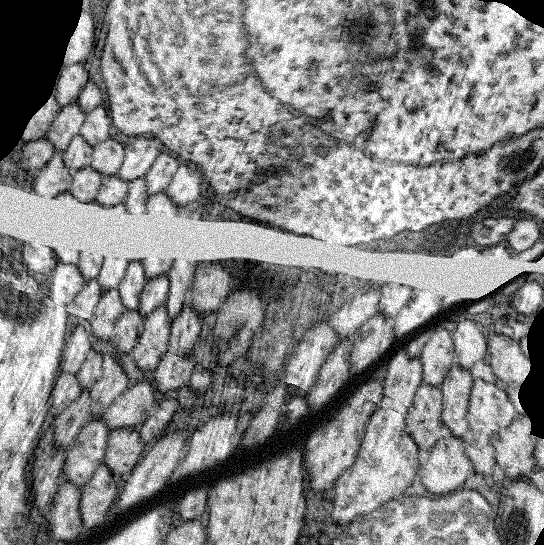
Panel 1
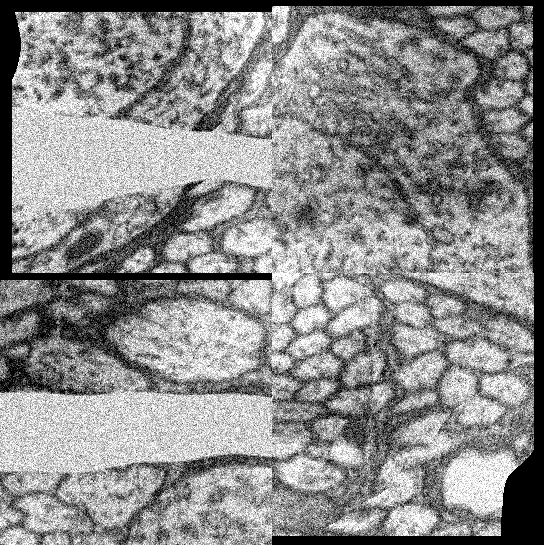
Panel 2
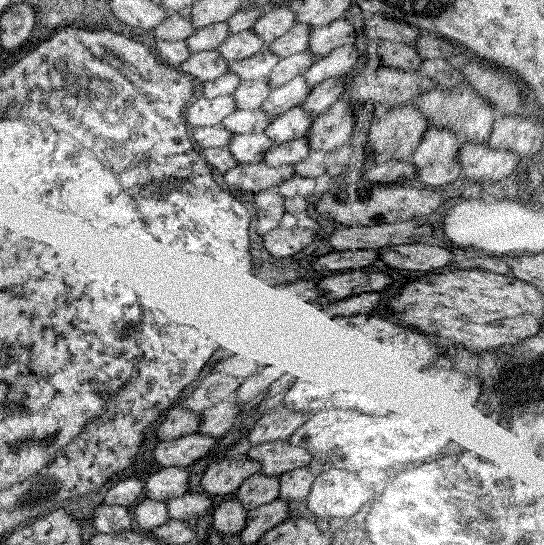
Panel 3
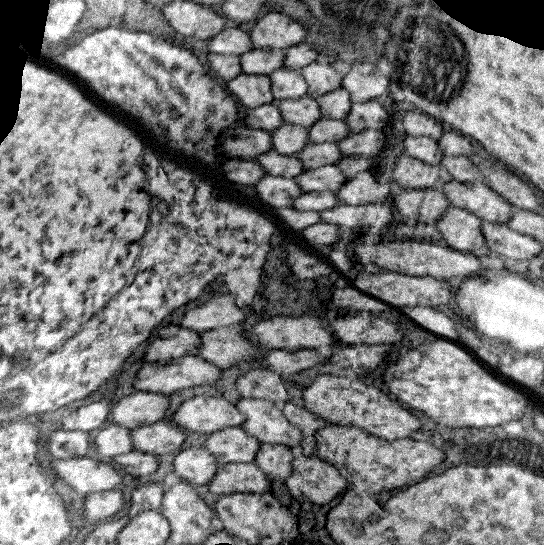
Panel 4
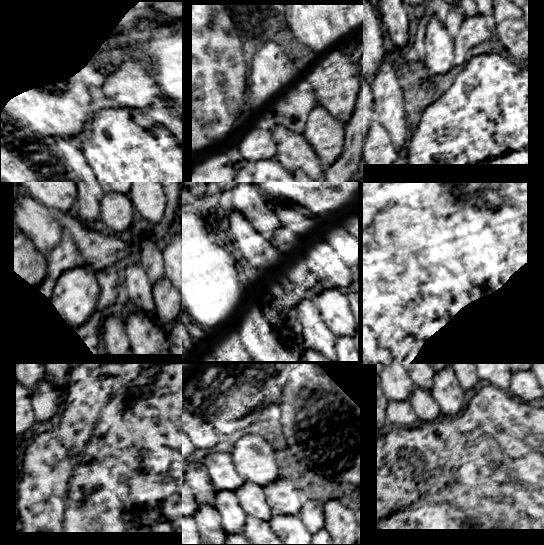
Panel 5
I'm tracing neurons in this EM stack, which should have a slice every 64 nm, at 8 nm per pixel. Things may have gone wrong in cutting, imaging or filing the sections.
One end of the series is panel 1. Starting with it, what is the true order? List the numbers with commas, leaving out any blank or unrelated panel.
1, 2, 4, 3, 5

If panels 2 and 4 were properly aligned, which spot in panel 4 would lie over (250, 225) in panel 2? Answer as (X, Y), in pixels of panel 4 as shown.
(217, 402)

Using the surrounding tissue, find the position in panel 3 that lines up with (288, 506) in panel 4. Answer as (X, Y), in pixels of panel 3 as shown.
(318, 528)

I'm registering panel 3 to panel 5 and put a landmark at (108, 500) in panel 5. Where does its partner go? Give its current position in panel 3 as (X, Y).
(43, 416)

